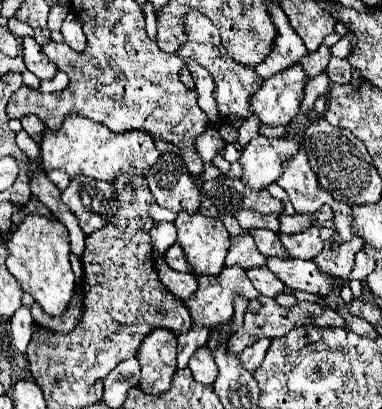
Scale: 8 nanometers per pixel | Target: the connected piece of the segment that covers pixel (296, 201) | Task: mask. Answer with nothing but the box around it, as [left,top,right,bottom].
[277,147,345,215]

